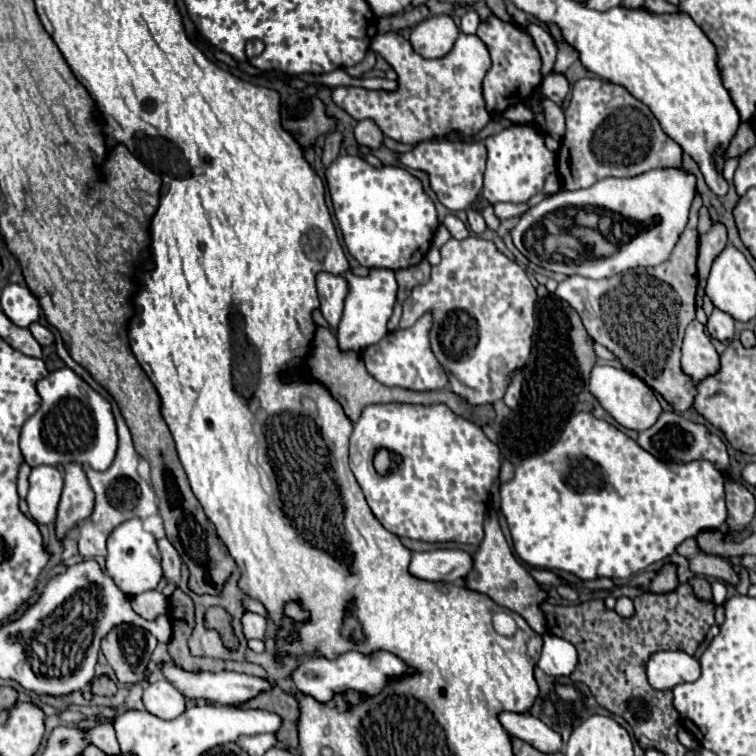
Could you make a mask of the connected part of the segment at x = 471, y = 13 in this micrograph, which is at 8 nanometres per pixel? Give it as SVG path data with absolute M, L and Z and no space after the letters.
M468 10L464 16L462 16L462 24L460 24L460 30L464 34L476 34L476 28L480 24L480 16L476 10Z

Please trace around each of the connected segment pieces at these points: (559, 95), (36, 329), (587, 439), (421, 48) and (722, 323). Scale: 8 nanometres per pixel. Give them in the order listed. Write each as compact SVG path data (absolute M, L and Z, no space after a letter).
M550 72L550 74L546 76L544 84L542 84L542 94L548 96L550 100L554 100L556 104L562 104L566 92L568 92L568 82L566 82L566 78L564 78L562 74Z
M34 322L34 324L30 326L30 332L32 332L32 336L34 336L42 346L50 346L50 344L54 342L54 334L52 334L46 326L42 326L42 324L38 324L38 322Z
M580 412L570 418L560 440L544 454L522 460L514 478L500 486L498 514L508 520L516 556L530 568L564 570L582 580L630 578L650 564L668 558L686 538L702 530L718 530L726 518L724 474L708 460L686 464L664 462L638 446L606 420Z
M440 14L422 20L412 30L410 44L424 58L442 58L452 50L458 34L460 30L454 24L454 20L446 14Z
M714 308L712 316L708 318L708 332L720 342L730 342L734 338L734 320L722 310Z

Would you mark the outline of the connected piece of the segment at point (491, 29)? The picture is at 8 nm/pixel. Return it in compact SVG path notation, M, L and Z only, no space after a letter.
M490 16L486 22L480 24L478 36L488 46L490 56L492 56L492 68L488 70L484 84L482 84L486 108L492 114L502 114L514 102L514 96L530 96L534 92L536 84L542 82L540 54L532 42L530 34L520 32L514 24L502 22L496 16Z

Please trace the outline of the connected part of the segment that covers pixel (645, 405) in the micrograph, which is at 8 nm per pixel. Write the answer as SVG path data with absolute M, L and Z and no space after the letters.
M594 366L592 370L592 376L590 376L590 392L592 396L600 402L600 406L612 414L612 418L622 424L624 428L630 428L630 430L646 430L650 428L658 416L662 414L662 408L654 396L654 392L640 380L636 378L634 374L622 370L622 368L614 368L614 366Z

